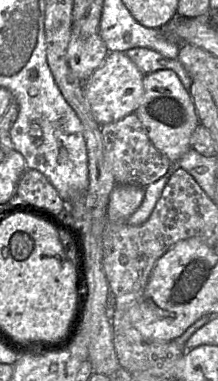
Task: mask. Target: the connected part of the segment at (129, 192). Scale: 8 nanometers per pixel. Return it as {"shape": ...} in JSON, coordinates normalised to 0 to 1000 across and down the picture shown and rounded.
{"shape":[[[537,483],[505,512],[495,575],[509,585],[583,585],[661,525],[665,491]]]}

